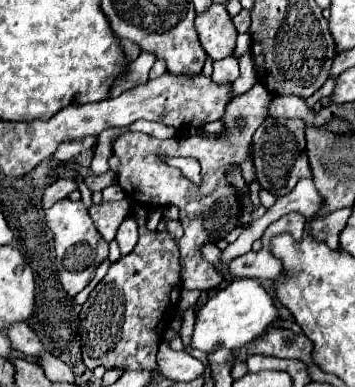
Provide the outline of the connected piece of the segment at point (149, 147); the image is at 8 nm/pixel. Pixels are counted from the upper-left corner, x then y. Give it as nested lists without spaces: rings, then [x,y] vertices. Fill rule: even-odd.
[[[255,84],[245,94],[239,94],[227,104],[227,112],[223,114],[225,130],[221,134],[199,134],[199,136],[183,136],[183,138],[169,138],[157,140],[143,132],[127,132],[125,136],[117,138],[113,144],[113,152],[119,156],[121,166],[117,172],[119,186],[137,202],[141,204],[164,207],[179,206],[181,210],[181,226],[183,236],[179,240],[181,252],[181,282],[185,290],[209,290],[223,282],[223,274],[209,264],[203,254],[201,246],[217,244],[225,238],[237,224],[243,212],[241,192],[227,184],[227,172],[237,168],[247,184],[255,180],[255,166],[251,160],[251,138],[259,124],[267,118],[267,100],[271,100],[271,92],[263,88],[263,84]],[[243,118],[245,128],[237,130],[235,120]],[[163,156],[189,156],[197,158],[201,164],[201,184],[193,184],[187,180],[179,168],[171,168],[165,164]]]

